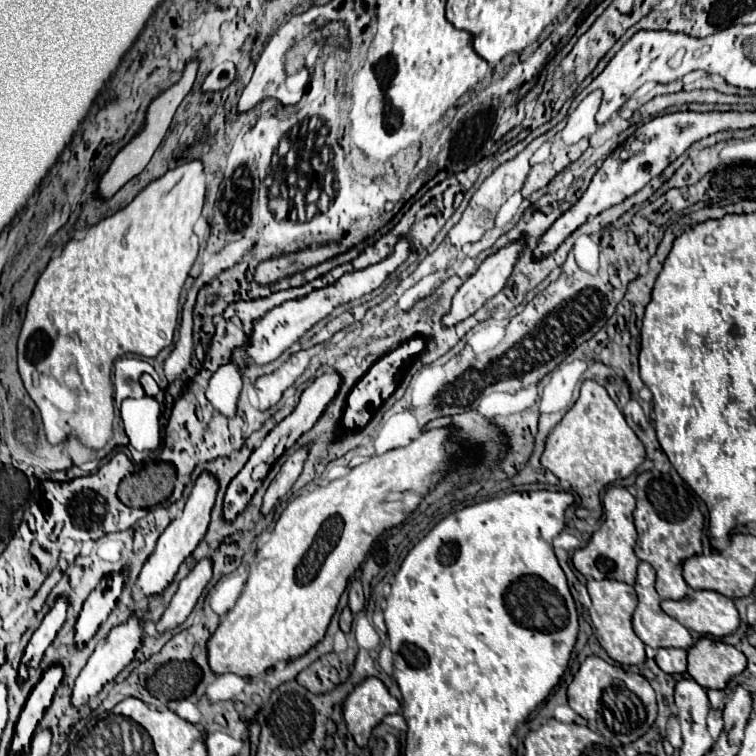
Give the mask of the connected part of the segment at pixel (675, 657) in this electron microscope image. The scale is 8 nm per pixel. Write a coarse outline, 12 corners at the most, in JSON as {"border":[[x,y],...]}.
{"border":[[659,648],[655,662],[667,674],[687,672],[687,650]]}

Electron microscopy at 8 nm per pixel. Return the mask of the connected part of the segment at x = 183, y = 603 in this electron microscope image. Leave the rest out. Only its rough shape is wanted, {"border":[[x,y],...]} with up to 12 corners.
{"border":[[201,558],[165,610],[157,632],[177,628],[213,578],[213,560]]}

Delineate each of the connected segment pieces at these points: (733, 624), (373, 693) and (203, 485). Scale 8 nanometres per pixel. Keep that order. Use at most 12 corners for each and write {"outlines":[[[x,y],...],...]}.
{"outlines":[[[689,590],[661,608],[703,636],[739,628],[733,600]],[[365,678],[343,702],[359,746],[399,710],[379,678]],[[203,472],[141,570],[145,594],[161,594],[211,522],[219,480]]]}

